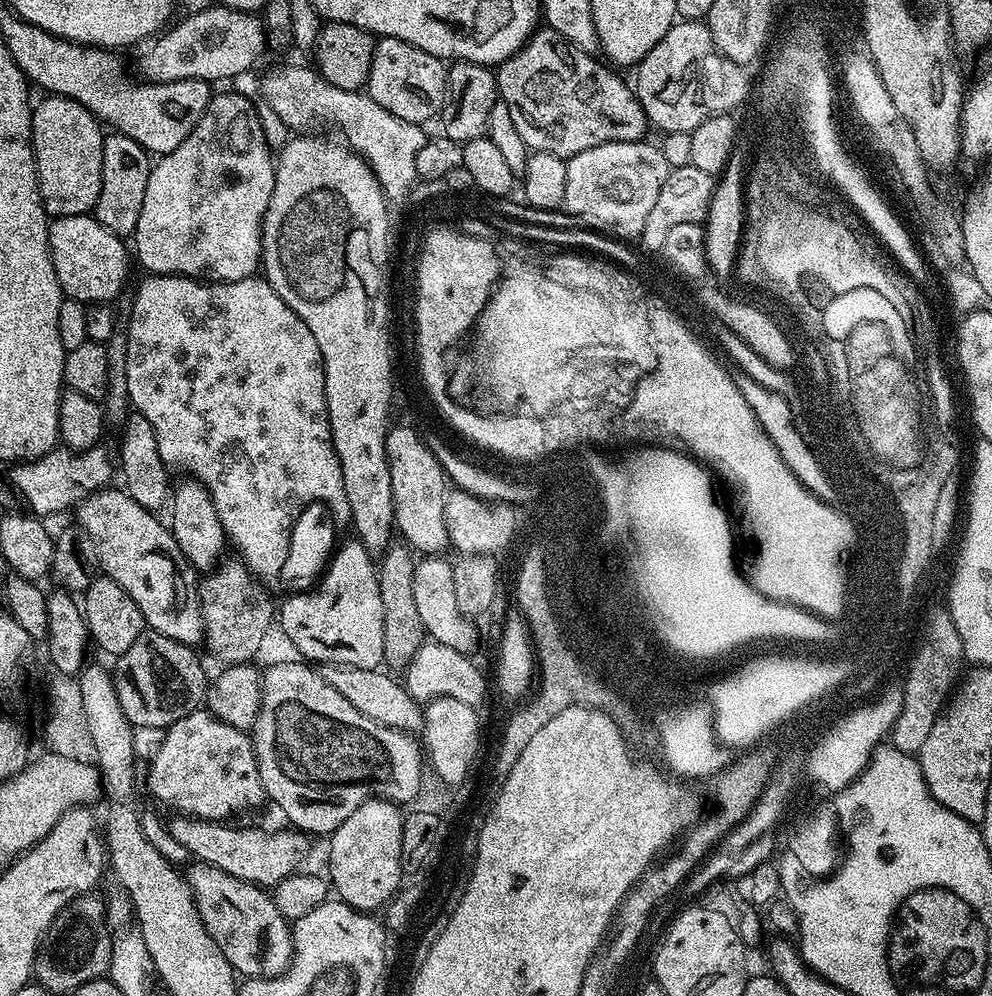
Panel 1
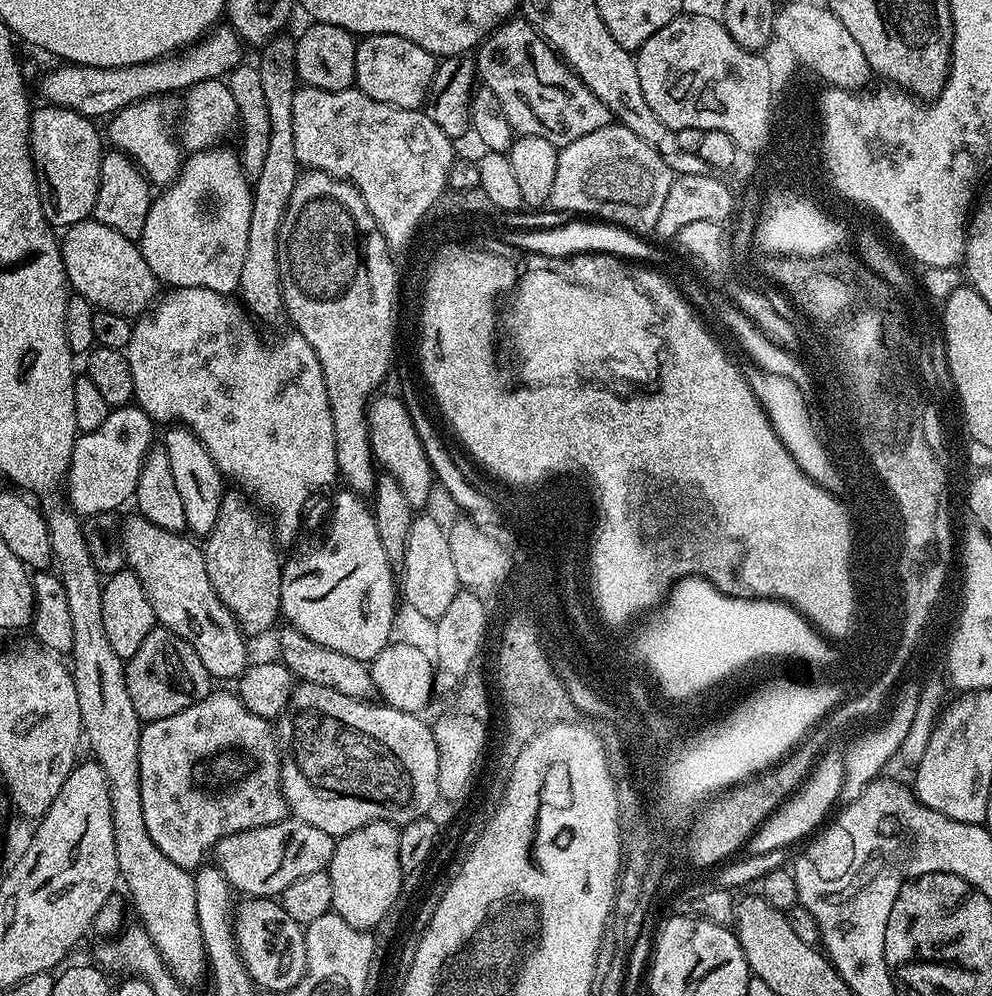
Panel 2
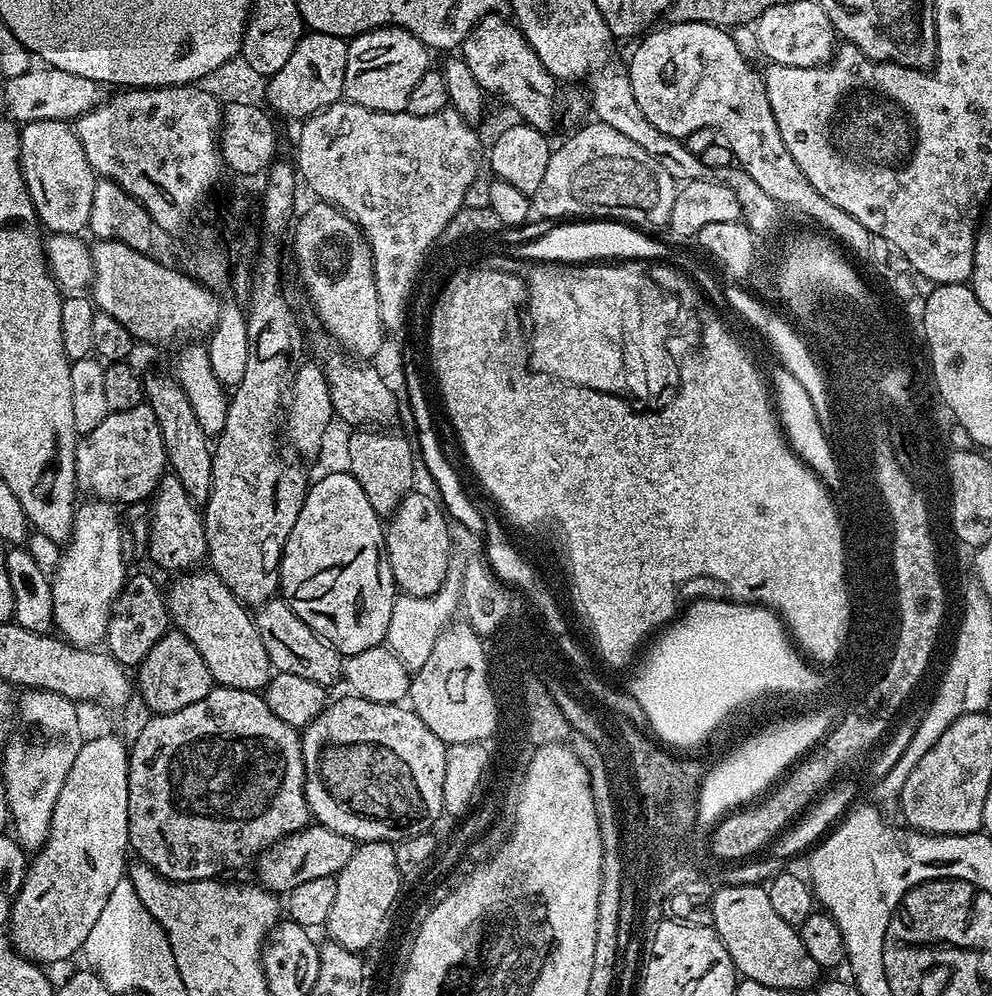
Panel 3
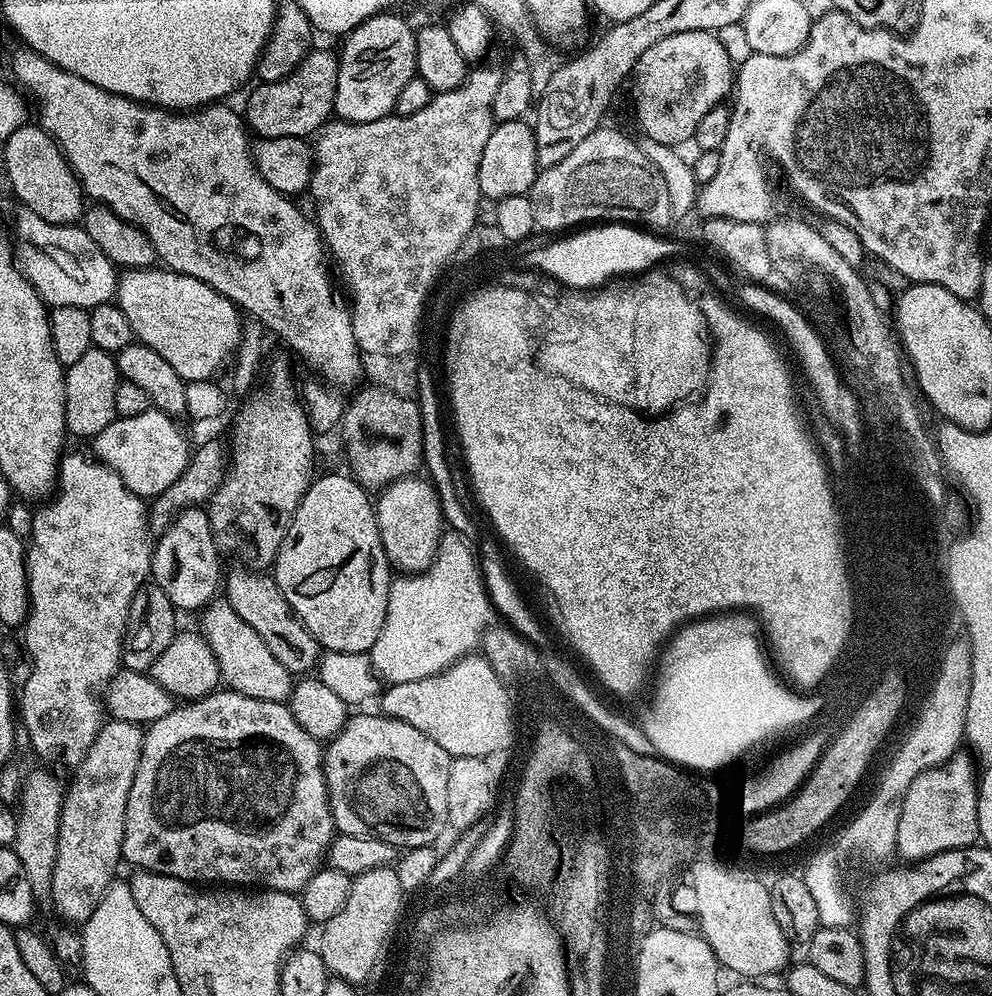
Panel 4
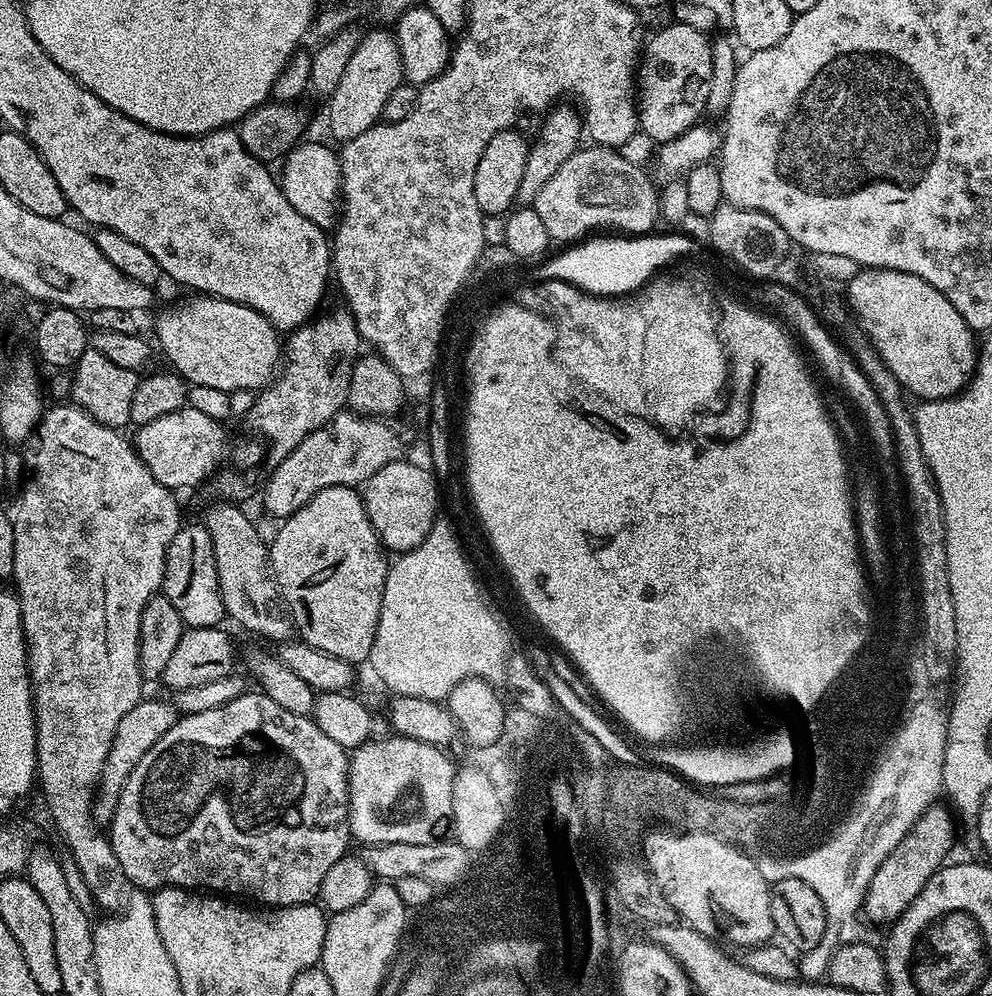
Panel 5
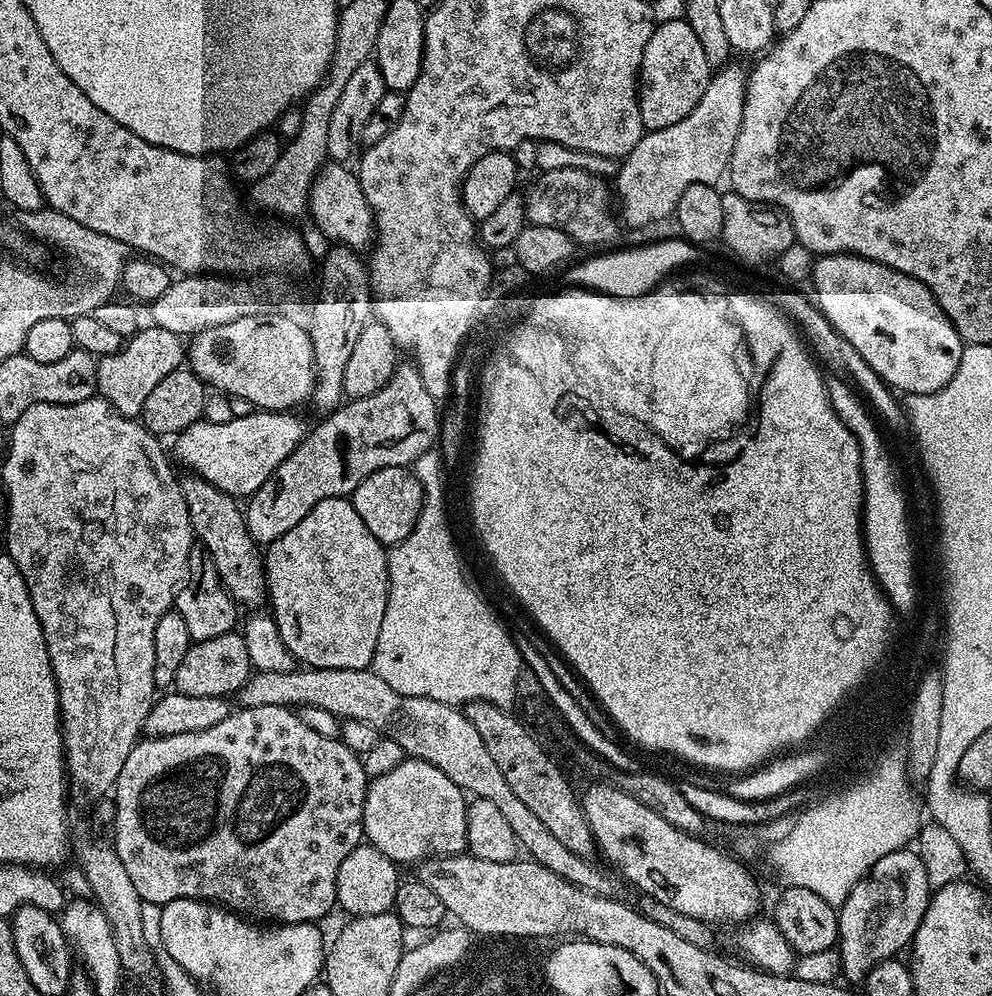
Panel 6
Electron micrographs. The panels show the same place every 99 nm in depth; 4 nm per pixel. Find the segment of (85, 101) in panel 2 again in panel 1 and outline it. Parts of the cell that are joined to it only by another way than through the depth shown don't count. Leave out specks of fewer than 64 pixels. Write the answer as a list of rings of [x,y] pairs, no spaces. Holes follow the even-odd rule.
[[[209,6],[200,11],[193,11],[188,14],[185,20],[178,21],[172,29],[170,28],[161,31],[147,45],[149,48],[140,56],[141,74],[139,73],[139,75],[147,83],[156,84],[160,80],[162,82],[178,82],[186,78],[217,82],[216,80],[224,80],[227,76],[228,79],[234,78],[242,71],[255,69],[257,67],[256,59],[266,52],[265,24],[259,15],[251,12],[243,12],[223,6],[217,6],[217,8],[216,6]]]

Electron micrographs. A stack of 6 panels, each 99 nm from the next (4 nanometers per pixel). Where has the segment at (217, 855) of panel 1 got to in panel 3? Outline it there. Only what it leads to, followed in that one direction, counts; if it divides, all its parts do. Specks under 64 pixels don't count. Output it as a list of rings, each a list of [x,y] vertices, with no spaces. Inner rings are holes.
[[[312,822],[307,828],[283,836],[278,843],[271,844],[265,852],[261,852],[254,861],[257,876],[255,879],[260,887],[267,888],[269,892],[286,894],[301,882],[327,876],[336,877],[342,866],[350,862],[357,847],[357,841],[350,839],[346,834],[338,834],[326,826]]]

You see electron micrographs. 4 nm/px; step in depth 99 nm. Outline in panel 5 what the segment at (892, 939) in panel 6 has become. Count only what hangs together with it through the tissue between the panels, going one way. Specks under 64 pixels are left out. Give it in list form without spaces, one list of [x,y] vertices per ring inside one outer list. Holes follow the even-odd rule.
[[[936,802],[916,819],[912,829],[902,838],[902,842],[898,842],[898,846],[890,850],[886,862],[878,866],[866,890],[862,916],[869,925],[888,926],[895,922],[908,909],[909,904],[914,902],[914,898],[918,898],[928,879],[939,868],[944,867],[949,859],[948,851],[956,840],[955,822],[957,823],[953,813],[943,803]]]

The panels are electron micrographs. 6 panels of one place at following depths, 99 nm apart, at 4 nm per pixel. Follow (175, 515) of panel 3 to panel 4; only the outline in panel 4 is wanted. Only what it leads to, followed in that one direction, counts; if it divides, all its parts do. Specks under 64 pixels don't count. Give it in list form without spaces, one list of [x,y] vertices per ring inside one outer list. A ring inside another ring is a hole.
[[[203,507],[183,509],[158,536],[152,549],[151,583],[157,584],[181,613],[199,613],[217,599],[222,588],[220,552],[210,518]]]

